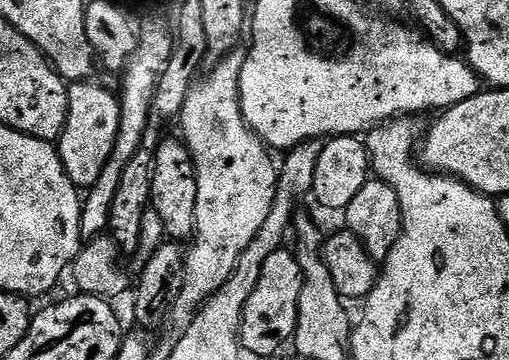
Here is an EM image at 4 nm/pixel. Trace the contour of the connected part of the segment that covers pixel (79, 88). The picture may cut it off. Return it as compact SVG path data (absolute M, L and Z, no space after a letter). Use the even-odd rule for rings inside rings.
M85 80L73 82L68 87L68 115L64 130L58 139L60 159L64 165L66 176L77 188L87 188L98 180L106 160L110 160L110 152L114 148L114 140L120 131L120 100L104 86L95 86L95 81Z

